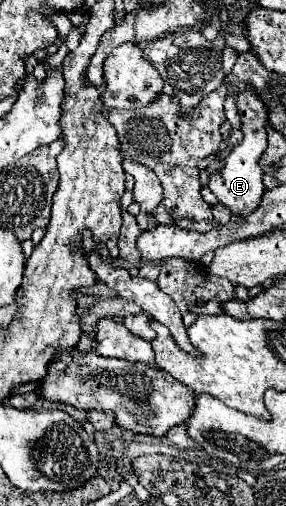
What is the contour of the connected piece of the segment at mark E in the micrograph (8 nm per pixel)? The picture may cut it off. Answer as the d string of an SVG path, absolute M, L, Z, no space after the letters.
M247 87L243 93L237 95L237 109L241 119L243 141L231 149L225 157L225 169L221 173L213 173L209 177L209 189L217 195L219 203L223 203L233 215L249 215L261 203L263 197L263 169L259 167L259 159L267 147L267 133L265 127L269 125L269 109L263 105L259 95Z

